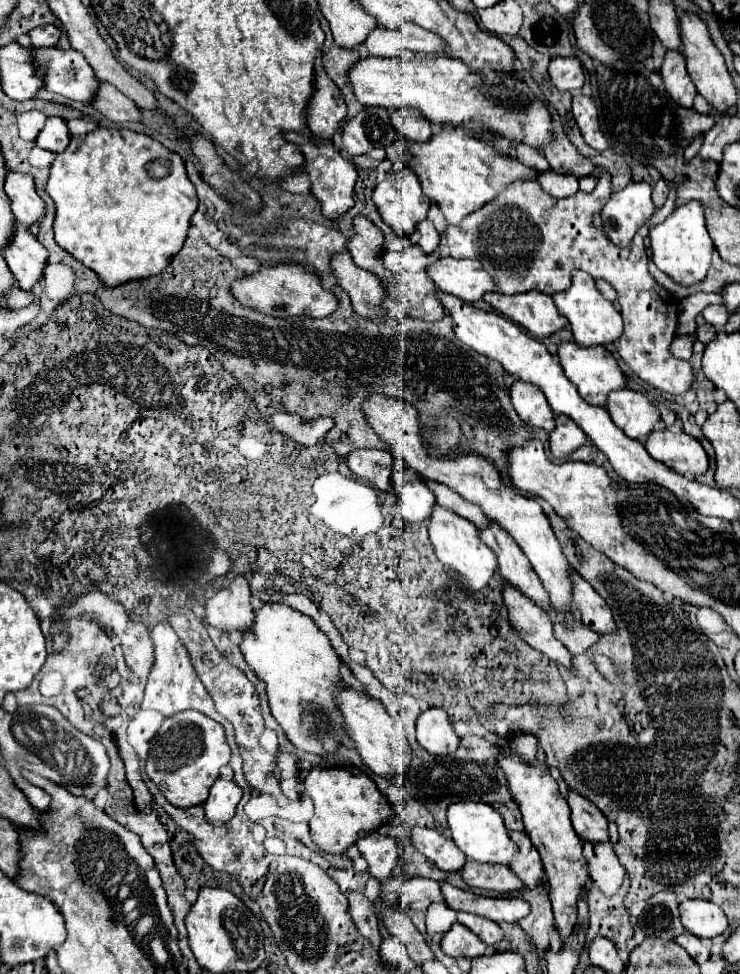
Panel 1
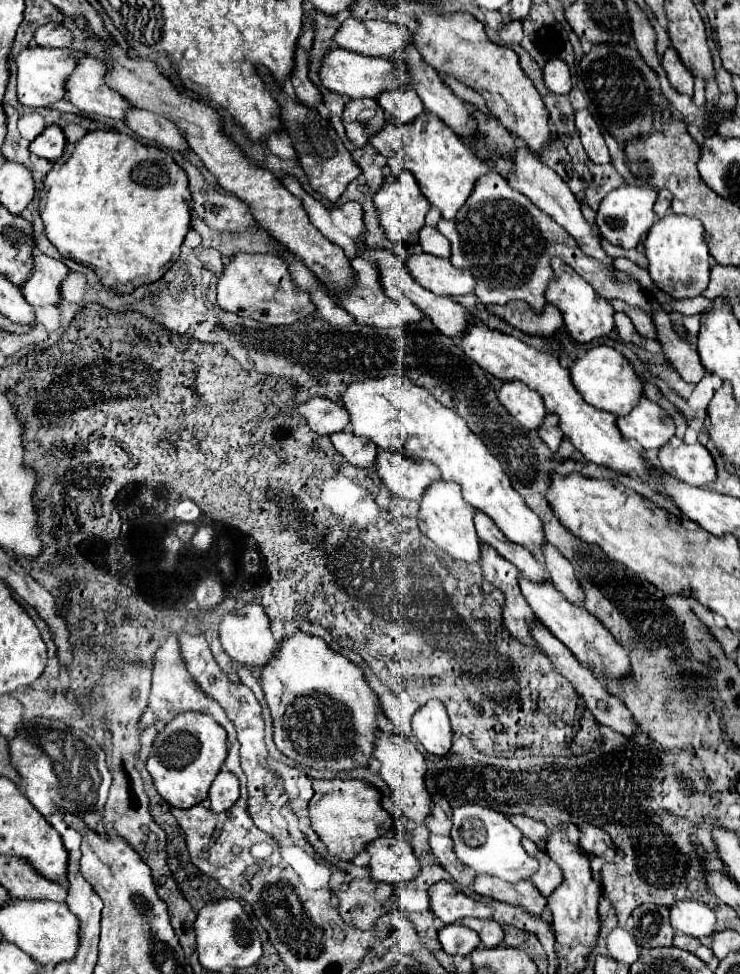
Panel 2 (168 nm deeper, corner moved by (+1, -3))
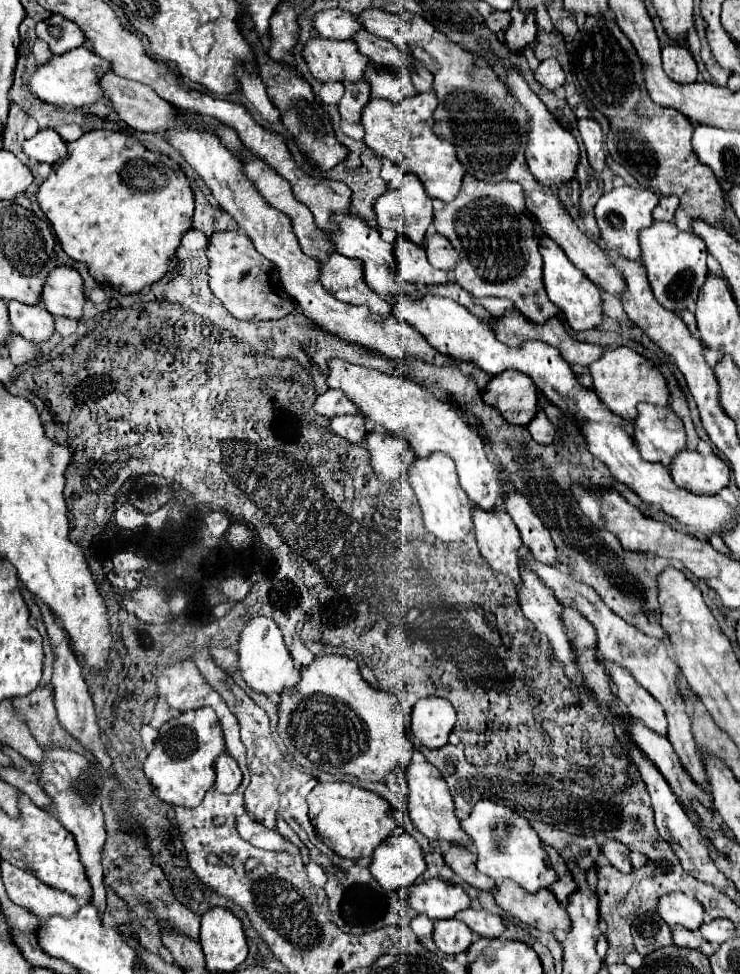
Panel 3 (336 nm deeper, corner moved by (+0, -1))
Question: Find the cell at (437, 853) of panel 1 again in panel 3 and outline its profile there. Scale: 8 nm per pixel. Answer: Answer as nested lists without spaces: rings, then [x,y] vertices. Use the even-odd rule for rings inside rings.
[[[450,845],[444,853],[444,861],[456,875],[460,875],[472,887],[478,887],[482,891],[496,889],[496,883],[476,869],[476,853],[472,849],[466,849],[460,845]]]

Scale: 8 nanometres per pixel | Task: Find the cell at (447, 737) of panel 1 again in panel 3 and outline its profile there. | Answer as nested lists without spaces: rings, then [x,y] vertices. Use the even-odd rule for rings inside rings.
[[[426,697],[412,707],[412,735],[428,749],[444,747],[454,723],[456,711],[448,699]]]

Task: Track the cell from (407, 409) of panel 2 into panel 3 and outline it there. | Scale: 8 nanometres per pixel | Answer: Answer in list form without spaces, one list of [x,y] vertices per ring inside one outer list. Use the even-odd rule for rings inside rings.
[[[330,359],[328,367],[328,387],[342,389],[348,395],[348,399],[352,399],[360,407],[360,411],[372,421],[374,431],[400,435],[408,439],[416,457],[428,457],[436,451],[448,453],[456,463],[456,473],[462,489],[466,491],[470,501],[476,503],[480,509],[488,511],[494,507],[494,503],[504,501],[502,487],[496,481],[498,469],[490,461],[484,441],[478,437],[476,429],[472,429],[460,417],[460,413],[454,411],[454,407],[448,401],[438,399],[432,389],[420,387],[406,375],[388,375],[380,373],[378,369],[352,365],[342,359]]]

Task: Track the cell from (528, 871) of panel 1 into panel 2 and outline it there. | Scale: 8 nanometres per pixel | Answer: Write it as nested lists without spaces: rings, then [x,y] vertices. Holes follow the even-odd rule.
[[[523,837],[521,843],[523,843],[523,849],[525,849],[533,859],[539,861],[539,871],[537,871],[535,875],[531,875],[531,883],[539,889],[539,893],[541,893],[543,897],[549,897],[549,895],[555,891],[555,887],[561,883],[561,877],[563,877],[561,869],[555,865],[555,861],[551,861],[551,859],[547,857],[545,851],[541,851],[541,849],[539,849],[533,841],[529,841],[527,837]]]

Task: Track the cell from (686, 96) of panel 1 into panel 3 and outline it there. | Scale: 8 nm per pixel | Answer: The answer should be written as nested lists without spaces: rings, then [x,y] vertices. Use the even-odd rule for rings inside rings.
[[[666,45],[662,49],[662,63],[664,71],[676,83],[694,83],[698,75],[698,67],[694,57],[684,45]]]

